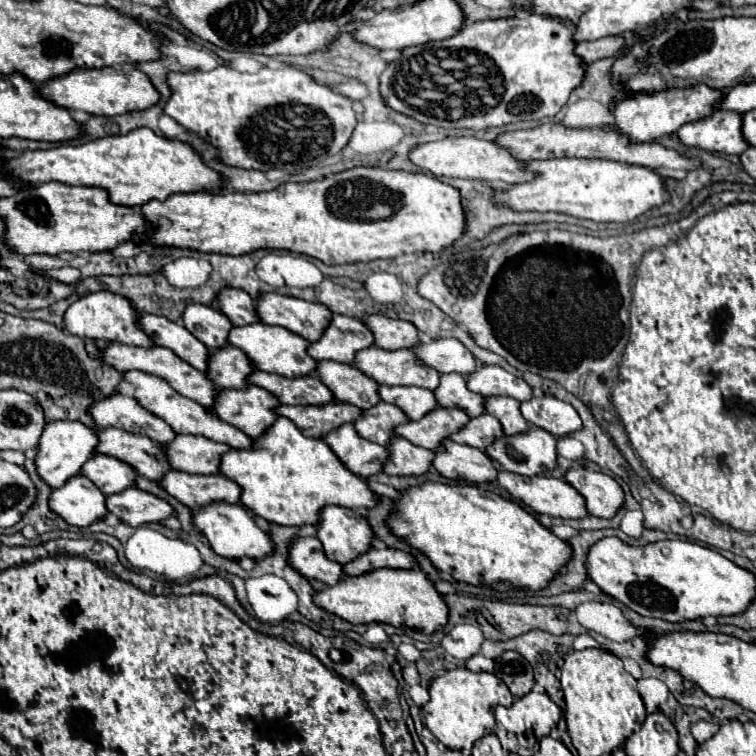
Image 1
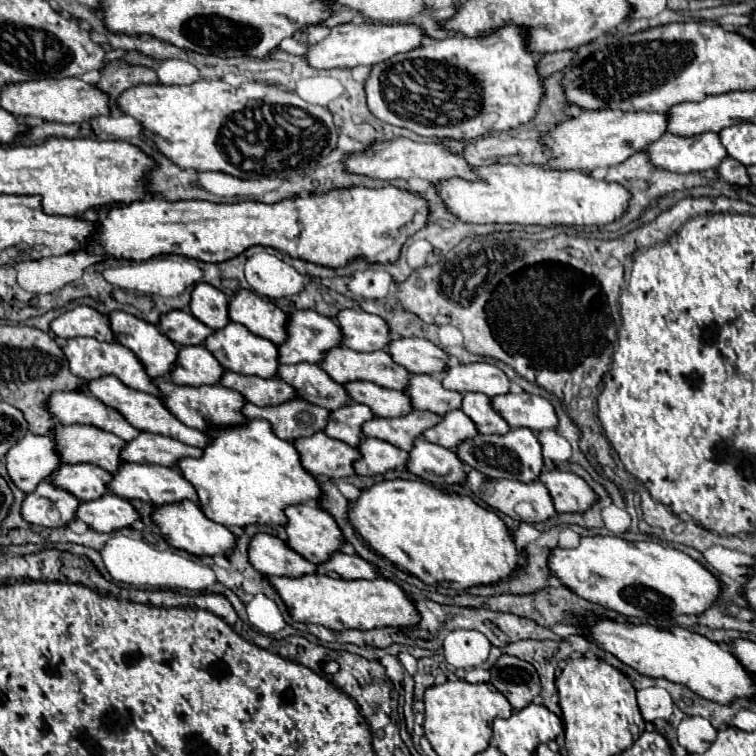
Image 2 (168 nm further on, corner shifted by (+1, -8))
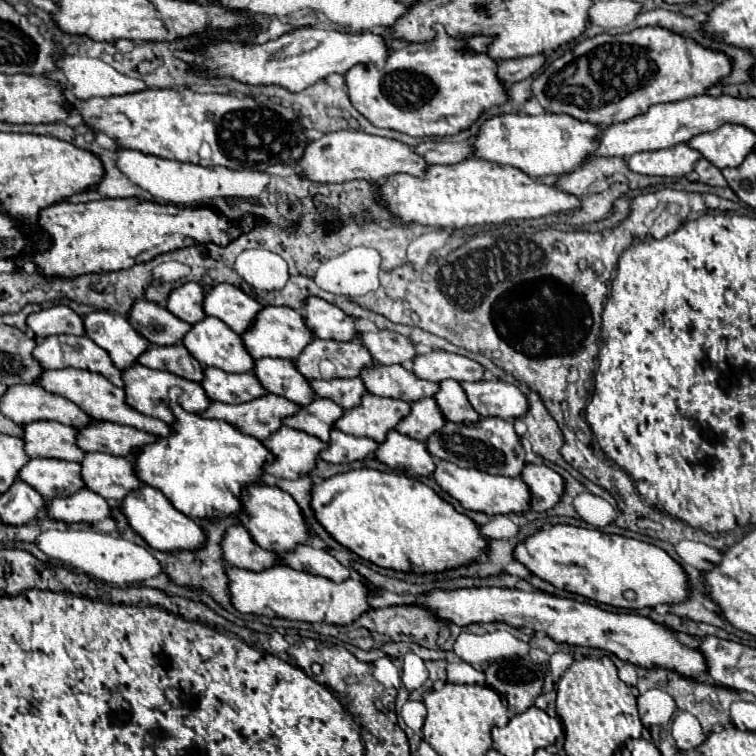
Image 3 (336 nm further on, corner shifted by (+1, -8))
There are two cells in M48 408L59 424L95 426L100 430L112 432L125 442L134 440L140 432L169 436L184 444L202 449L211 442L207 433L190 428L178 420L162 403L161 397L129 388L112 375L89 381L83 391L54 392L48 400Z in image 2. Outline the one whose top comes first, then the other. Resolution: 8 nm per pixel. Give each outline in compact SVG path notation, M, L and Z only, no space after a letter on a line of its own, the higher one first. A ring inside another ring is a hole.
M104 376L103 378L89 381L84 391L92 394L92 396L96 396L98 400L110 406L110 408L118 410L132 426L135 426L141 432L169 436L184 444L202 449L211 442L210 436L208 436L207 433L198 431L196 428L190 428L190 426L186 426L181 420L178 420L178 418L170 412L168 407L162 403L161 397L129 388L129 386L121 382L119 378L116 378L116 376Z
M86 391L54 392L48 400L48 408L57 423L67 425L90 425L122 438L134 440L140 430L132 426L118 410L110 408L96 396Z

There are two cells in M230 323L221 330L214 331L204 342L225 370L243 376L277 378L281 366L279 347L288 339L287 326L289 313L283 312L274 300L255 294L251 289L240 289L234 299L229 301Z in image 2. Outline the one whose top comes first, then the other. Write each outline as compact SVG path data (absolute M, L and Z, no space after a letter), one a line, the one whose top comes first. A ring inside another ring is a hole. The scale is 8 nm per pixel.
M240 289L229 301L231 322L246 326L255 336L271 340L281 346L288 339L289 313L283 312L274 300L255 294L251 289Z
M230 321L221 330L214 331L214 334L208 337L203 346L206 346L214 354L226 371L231 370L243 374L243 376L259 376L265 379L278 376L278 367L281 366L278 360L280 358L279 346L262 336L255 336L242 324Z

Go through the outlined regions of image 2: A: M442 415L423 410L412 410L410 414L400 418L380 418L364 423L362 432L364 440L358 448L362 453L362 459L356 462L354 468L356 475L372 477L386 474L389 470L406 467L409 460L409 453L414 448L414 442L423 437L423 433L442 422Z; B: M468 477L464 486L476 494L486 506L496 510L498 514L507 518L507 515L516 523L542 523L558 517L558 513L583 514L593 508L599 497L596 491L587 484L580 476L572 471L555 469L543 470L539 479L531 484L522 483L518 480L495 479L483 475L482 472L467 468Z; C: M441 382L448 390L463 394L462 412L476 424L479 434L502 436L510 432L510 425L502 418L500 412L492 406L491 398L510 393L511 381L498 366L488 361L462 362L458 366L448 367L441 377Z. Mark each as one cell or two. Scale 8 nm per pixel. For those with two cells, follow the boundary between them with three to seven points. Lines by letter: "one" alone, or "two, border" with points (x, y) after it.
A: two, border (365, 437), (375, 437), (389, 441), (409, 452)
B: two, border (539, 478), (549, 492), (553, 506), (558, 512)
C: two, border (463, 394), (466, 391), (478, 391), (485, 393), (490, 398)

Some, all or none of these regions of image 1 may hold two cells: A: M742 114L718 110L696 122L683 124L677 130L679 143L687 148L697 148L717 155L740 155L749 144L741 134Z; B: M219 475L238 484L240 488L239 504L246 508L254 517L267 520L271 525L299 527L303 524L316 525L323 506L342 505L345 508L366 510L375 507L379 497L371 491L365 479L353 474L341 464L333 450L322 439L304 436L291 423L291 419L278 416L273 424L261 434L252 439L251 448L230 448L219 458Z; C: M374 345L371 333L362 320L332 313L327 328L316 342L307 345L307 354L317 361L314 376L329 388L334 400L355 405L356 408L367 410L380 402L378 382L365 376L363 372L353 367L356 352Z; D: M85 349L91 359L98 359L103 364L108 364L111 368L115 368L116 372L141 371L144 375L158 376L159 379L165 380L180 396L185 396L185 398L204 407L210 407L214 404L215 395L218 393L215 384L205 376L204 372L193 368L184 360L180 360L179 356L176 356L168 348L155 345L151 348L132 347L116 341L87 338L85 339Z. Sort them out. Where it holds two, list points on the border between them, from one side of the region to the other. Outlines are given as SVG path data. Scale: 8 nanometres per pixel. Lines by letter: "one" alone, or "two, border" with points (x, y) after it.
A: one
B: one
C: two, border (317, 361), (319, 359), (331, 359), (351, 365)
D: one

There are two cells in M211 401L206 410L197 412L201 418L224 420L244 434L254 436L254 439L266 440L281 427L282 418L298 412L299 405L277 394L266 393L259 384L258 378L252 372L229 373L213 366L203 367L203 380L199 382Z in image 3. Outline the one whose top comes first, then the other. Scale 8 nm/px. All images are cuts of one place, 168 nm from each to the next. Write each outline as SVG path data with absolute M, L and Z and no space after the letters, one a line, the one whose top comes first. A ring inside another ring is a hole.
M213 366L203 367L203 380L199 384L202 386L203 392L206 392L207 399L226 404L240 404L267 394L254 373L229 373L221 368L213 368Z
M264 394L240 404L213 402L206 410L197 412L201 418L224 420L254 439L266 440L281 427L282 418L298 412L299 405L277 394Z

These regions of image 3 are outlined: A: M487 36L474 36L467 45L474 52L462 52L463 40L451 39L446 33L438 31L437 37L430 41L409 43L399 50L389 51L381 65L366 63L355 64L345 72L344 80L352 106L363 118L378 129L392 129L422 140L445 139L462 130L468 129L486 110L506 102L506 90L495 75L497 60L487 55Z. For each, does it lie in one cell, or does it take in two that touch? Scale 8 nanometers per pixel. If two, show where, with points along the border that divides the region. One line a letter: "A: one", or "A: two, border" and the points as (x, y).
A: one

